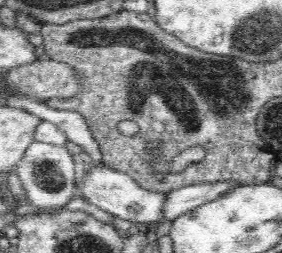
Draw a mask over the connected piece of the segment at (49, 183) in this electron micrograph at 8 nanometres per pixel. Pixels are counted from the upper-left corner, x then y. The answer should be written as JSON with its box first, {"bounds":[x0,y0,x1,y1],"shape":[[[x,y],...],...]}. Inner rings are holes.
{"bounds":[16,141,77,215],"shape":[[[35,141],[17,163],[16,173],[26,190],[27,203],[38,207],[40,215],[56,215],[77,195],[75,161],[65,146]]]}

